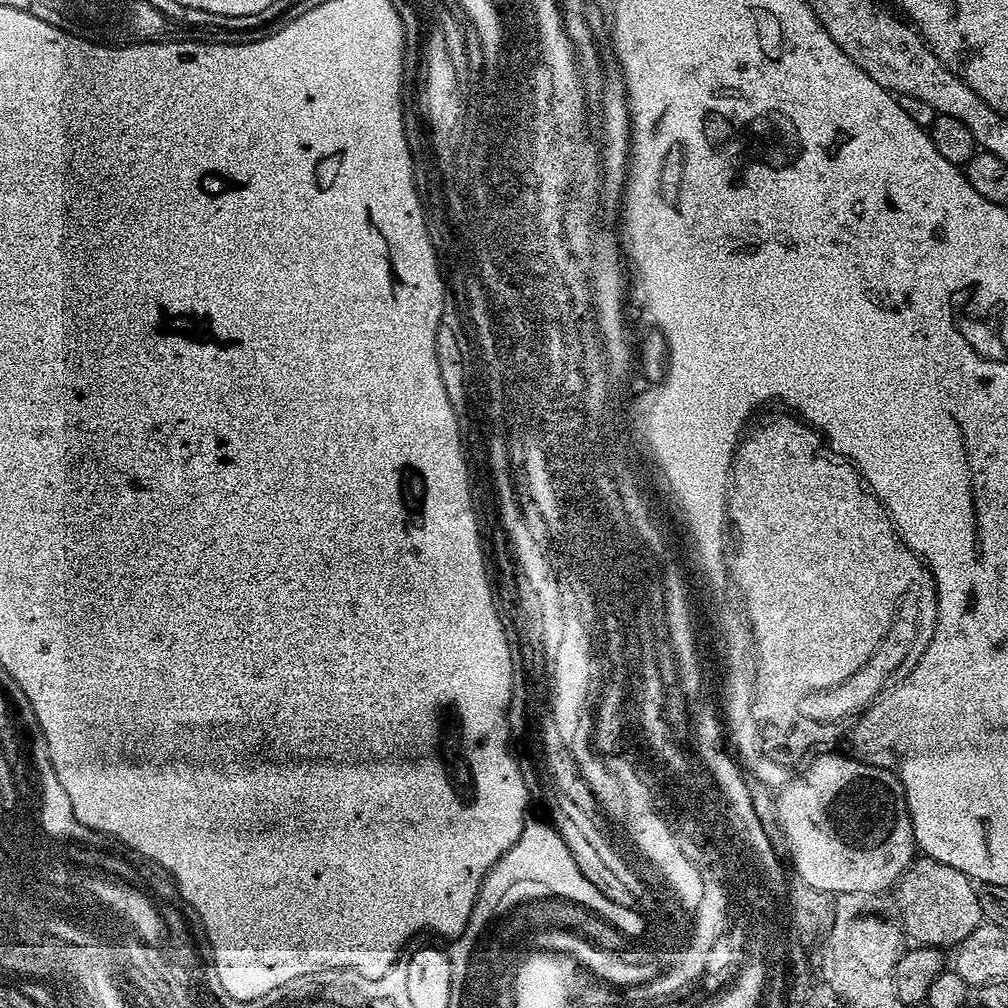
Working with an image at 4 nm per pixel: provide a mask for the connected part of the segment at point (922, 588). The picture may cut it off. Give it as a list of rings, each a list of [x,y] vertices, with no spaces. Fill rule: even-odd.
[[[776,410],[773,416],[765,418],[761,424],[753,423],[747,429],[746,435],[741,439],[736,456],[732,460],[732,475],[730,477],[730,491],[728,494],[728,522],[730,525],[730,536],[736,539],[734,550],[736,551],[735,573],[736,580],[740,583],[740,588],[743,588],[747,593],[748,605],[752,609],[752,620],[755,621],[756,637],[759,637],[760,649],[762,649],[762,663],[765,666],[764,674],[772,676],[773,674],[786,674],[784,678],[784,688],[790,698],[796,700],[796,696],[800,696],[800,692],[804,692],[804,696],[812,696],[812,692],[872,692],[872,688],[876,688],[876,684],[872,684],[872,672],[876,672],[876,680],[880,680],[880,676],[889,676],[899,665],[908,657],[911,650],[922,650],[926,648],[930,642],[930,638],[935,636],[937,624],[937,592],[936,583],[931,572],[928,571],[923,560],[916,553],[911,552],[909,548],[904,547],[901,537],[898,535],[889,515],[884,511],[884,506],[880,499],[876,497],[868,485],[864,483],[864,477],[859,468],[850,460],[845,460],[836,455],[835,452],[826,447],[825,441],[822,439],[819,432],[810,424],[804,423],[803,420],[792,414],[785,414],[783,411]],[[788,415],[788,416],[783,416]],[[800,672],[804,672],[804,688],[796,688],[796,680],[800,680]],[[828,672],[828,682],[834,684],[824,684],[824,676]],[[820,680],[820,684],[818,684]]]

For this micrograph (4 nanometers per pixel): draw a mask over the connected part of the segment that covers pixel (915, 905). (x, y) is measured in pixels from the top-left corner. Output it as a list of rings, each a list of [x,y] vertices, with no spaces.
[[[928,856],[913,859],[895,885],[895,892],[903,935],[917,945],[955,949],[982,922],[978,892],[973,881],[962,874],[962,870],[954,870],[954,866],[946,866]]]

